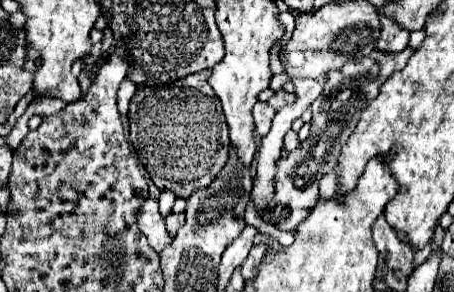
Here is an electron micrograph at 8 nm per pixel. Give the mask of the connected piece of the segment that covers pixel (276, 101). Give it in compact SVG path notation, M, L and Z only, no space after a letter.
M280 89L280 91L276 91L276 93L268 99L268 105L270 105L270 107L274 107L274 109L278 111L278 109L282 109L284 105L294 103L294 99L296 99L296 95L294 95L294 93L286 93L284 89Z

